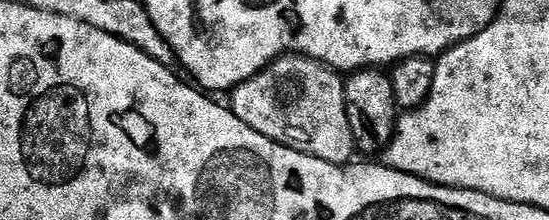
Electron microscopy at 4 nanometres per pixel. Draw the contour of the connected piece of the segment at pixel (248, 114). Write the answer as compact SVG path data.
M286 54L256 72L231 93L231 107L239 122L259 130L283 146L323 162L348 165L355 156L353 131L349 125L349 106L345 102L342 73L328 68L310 56Z

